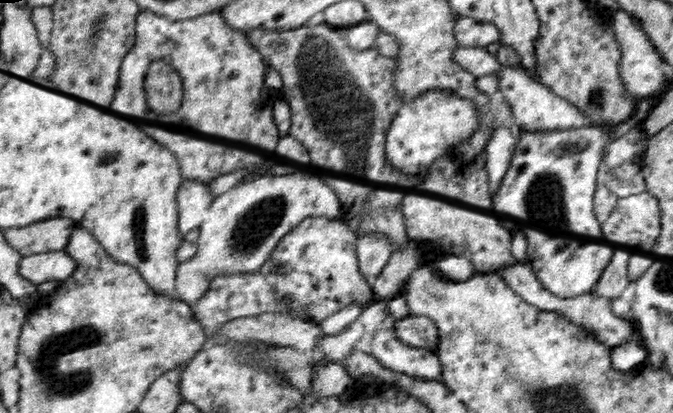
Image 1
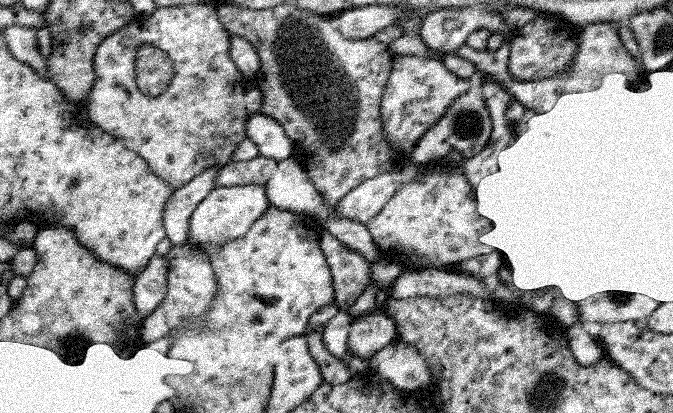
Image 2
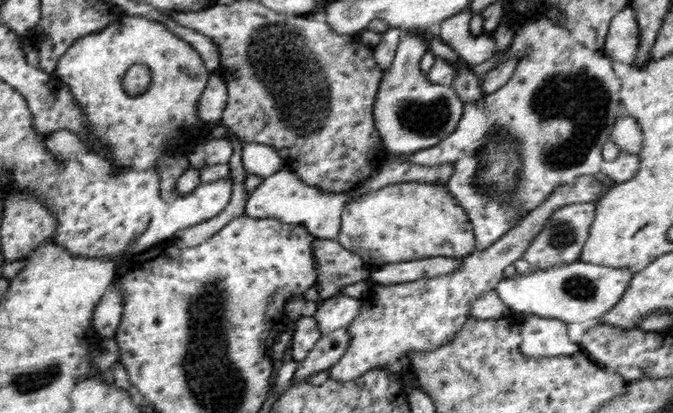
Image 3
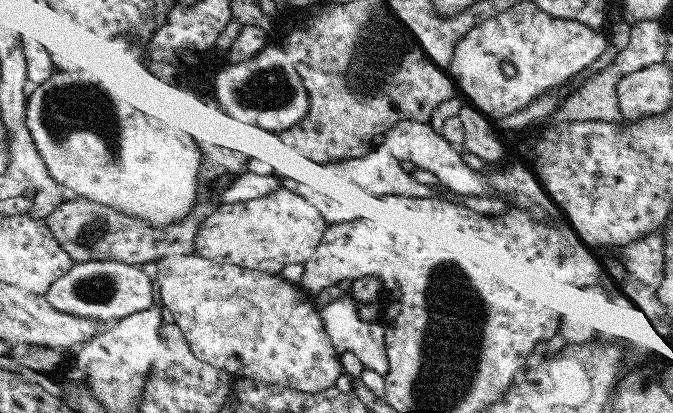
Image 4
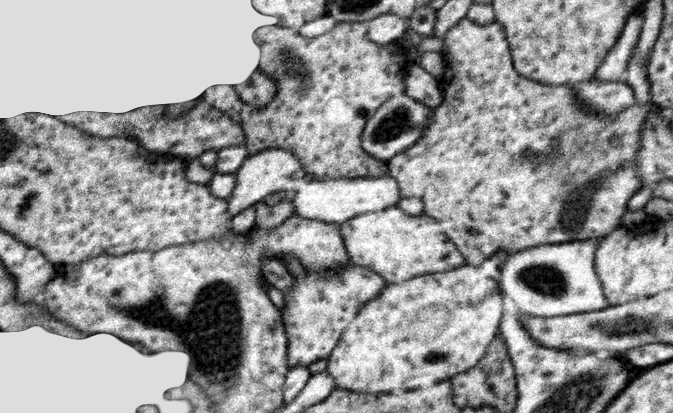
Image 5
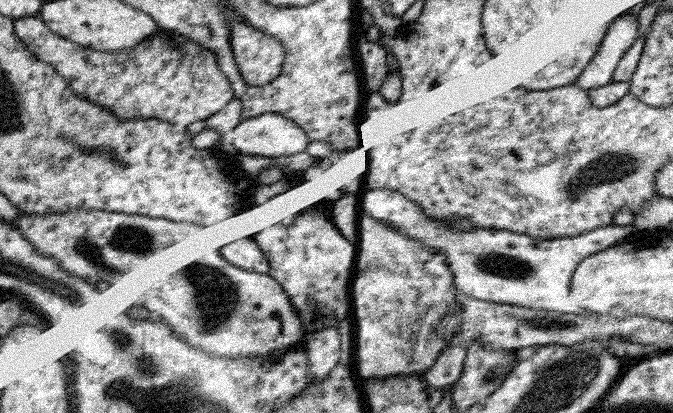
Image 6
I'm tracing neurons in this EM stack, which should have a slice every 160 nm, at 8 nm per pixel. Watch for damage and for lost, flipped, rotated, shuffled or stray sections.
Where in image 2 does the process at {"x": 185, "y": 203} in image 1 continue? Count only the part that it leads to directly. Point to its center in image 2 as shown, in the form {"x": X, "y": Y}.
{"x": 176, "y": 218}

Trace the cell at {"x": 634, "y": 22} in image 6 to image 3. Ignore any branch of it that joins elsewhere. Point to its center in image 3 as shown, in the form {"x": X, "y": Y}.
{"x": 622, "y": 44}

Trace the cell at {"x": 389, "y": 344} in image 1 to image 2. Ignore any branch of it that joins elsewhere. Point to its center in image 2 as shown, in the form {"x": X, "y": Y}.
{"x": 401, "y": 364}

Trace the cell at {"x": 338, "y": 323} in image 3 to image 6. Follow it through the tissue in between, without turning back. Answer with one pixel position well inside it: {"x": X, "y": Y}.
{"x": 326, "y": 275}

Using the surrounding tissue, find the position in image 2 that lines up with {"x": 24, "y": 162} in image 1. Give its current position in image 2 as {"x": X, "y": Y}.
{"x": 1, "y": 164}

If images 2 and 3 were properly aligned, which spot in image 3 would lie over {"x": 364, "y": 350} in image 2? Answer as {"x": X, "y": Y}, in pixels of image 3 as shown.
{"x": 348, "y": 351}

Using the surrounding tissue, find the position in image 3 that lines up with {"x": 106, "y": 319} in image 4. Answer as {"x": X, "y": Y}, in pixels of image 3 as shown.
{"x": 548, "y": 311}

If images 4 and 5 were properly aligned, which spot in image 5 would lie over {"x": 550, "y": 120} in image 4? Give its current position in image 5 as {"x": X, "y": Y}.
{"x": 112, "y": 140}

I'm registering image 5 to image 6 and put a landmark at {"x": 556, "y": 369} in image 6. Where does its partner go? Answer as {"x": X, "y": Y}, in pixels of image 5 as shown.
{"x": 580, "y": 372}

